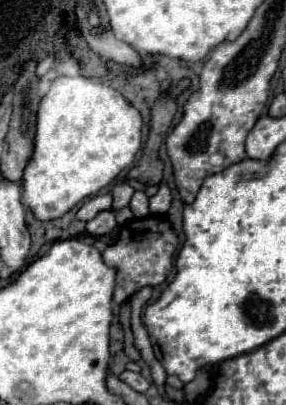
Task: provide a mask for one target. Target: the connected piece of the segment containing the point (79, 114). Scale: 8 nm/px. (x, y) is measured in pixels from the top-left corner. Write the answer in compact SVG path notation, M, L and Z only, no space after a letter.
M85 76L55 78L49 92L39 102L33 154L21 178L23 206L27 206L41 222L65 216L77 202L91 194L97 194L135 160L135 154L141 148L141 126L141 114L117 90L109 88L107 84L95 82Z

